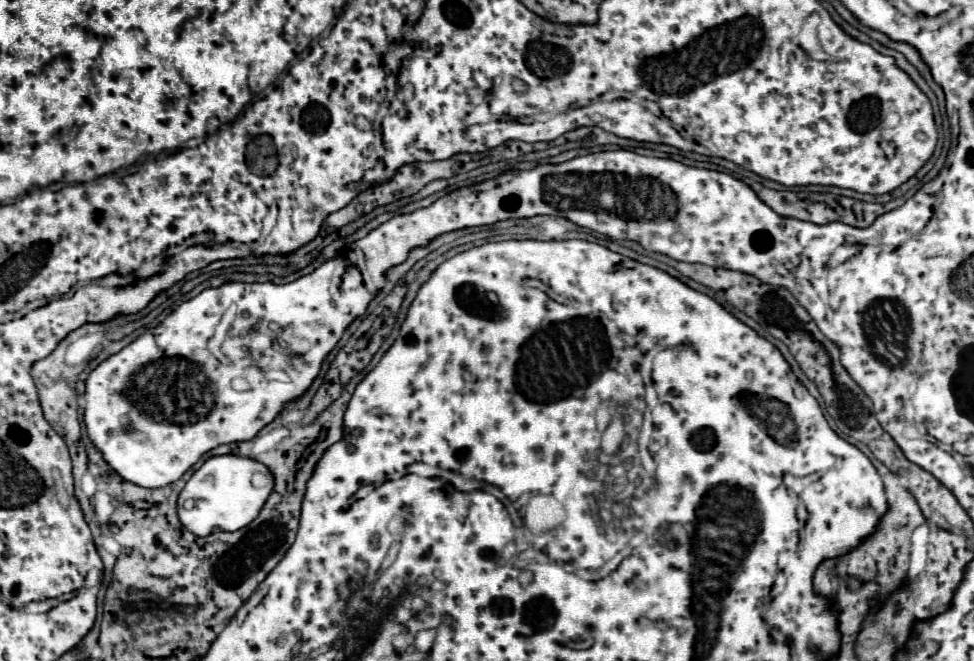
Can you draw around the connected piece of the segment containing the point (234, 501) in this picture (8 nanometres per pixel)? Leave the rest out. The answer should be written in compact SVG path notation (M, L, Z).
M217 455L207 459L191 475L179 495L177 513L181 523L197 537L207 537L215 527L221 527L223 531L239 531L259 515L273 485L275 479L263 463L239 455Z

